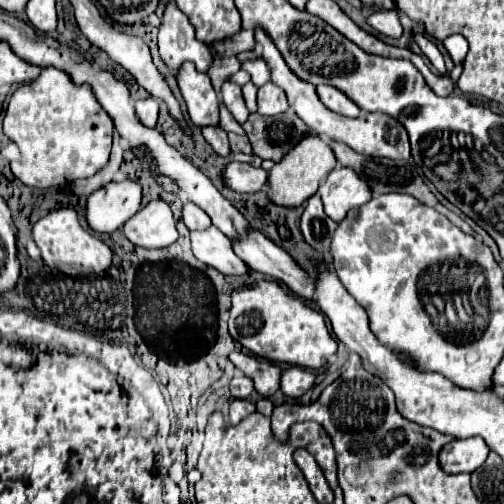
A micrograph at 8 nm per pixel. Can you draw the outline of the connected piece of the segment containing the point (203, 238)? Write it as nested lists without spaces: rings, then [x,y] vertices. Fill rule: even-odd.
[[[211,226],[207,230],[195,230],[191,232],[191,246],[195,258],[205,262],[207,266],[217,268],[223,274],[247,274],[247,264],[231,252],[231,242],[229,238],[219,232],[219,228]]]

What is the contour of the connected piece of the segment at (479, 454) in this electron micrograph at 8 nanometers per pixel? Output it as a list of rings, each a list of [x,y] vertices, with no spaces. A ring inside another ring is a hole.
[[[483,438],[451,440],[439,452],[439,464],[449,474],[475,472],[487,458],[489,448]]]

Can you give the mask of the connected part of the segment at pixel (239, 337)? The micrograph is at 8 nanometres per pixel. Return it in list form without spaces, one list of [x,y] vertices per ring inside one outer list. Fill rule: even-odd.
[[[261,280],[253,288],[233,290],[231,302],[233,302],[233,306],[231,306],[231,318],[229,318],[229,332],[231,332],[233,340],[241,342],[247,350],[251,350],[257,356],[263,356],[263,358],[273,360],[273,362],[287,362],[287,364],[295,364],[295,366],[317,370],[317,368],[321,368],[327,362],[327,358],[331,354],[337,352],[337,342],[329,336],[329,330],[327,330],[323,314],[313,310],[311,306],[307,306],[305,300],[301,300],[299,296],[289,294],[275,280]]]

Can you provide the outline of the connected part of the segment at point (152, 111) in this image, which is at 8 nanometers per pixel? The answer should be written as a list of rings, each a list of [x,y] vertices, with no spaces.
[[[145,98],[145,100],[137,100],[135,102],[135,110],[137,110],[137,116],[143,124],[147,124],[149,128],[153,128],[157,124],[157,112],[159,112],[159,106],[157,106],[157,100],[155,98]]]

